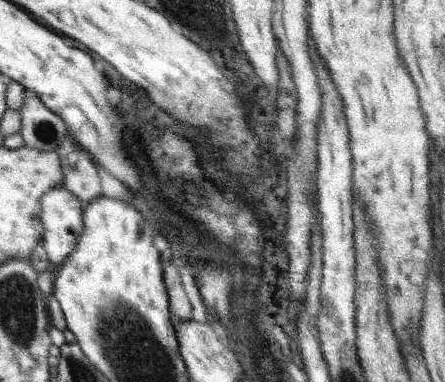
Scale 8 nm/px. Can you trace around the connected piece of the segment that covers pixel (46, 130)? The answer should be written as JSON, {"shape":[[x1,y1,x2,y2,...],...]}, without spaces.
{"shape":[[25,89,23,104,18,110,22,117,18,133,26,145,45,152,56,151,68,133,61,117,49,110,29,89]]}

